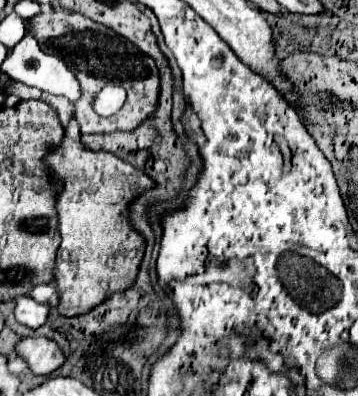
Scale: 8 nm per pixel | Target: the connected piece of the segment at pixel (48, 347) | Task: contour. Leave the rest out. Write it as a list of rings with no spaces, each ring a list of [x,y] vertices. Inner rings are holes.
[[[26,337],[16,345],[20,357],[24,357],[34,375],[50,375],[66,361],[56,341],[44,337]]]

